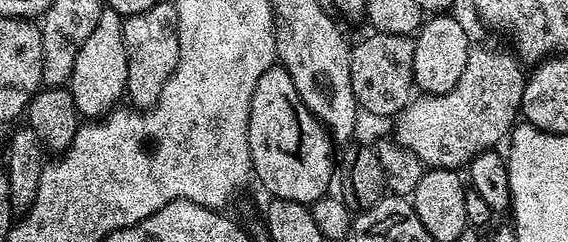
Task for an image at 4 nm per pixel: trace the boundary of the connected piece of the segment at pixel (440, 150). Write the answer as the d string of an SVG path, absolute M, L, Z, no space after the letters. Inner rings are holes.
M495 45L468 48L461 79L448 93L424 93L412 99L394 118L394 140L432 169L458 170L484 150L495 149L520 116L525 80L524 62L507 49Z

